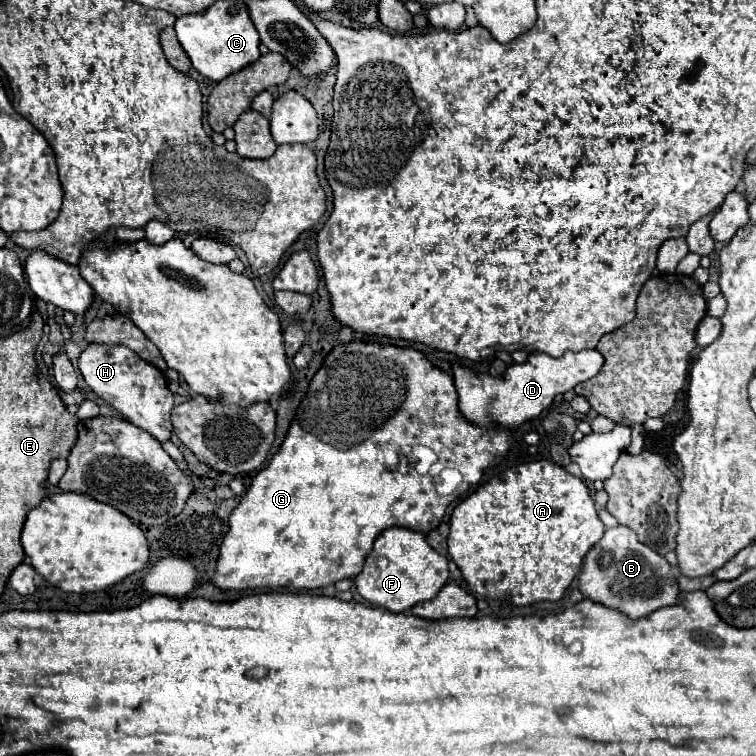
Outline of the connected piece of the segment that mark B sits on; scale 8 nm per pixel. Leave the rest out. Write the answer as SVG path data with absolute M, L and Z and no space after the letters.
M627 526L605 530L605 536L597 542L597 556L593 556L593 552L585 556L579 572L579 592L597 604L623 612L631 620L643 618L663 606L677 604L681 594L675 572L665 556L641 544L637 534Z

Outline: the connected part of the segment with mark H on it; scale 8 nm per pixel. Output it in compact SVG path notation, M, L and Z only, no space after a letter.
M93 344L87 346L79 356L79 370L85 378L85 384L105 402L109 402L123 418L133 422L135 426L149 432L159 442L169 440L171 428L171 410L173 410L173 394L167 388L167 378L159 368L147 364L139 354L135 354L127 346L107 346Z

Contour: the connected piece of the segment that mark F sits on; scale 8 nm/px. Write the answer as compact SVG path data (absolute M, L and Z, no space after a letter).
M389 528L375 540L363 572L355 576L355 586L369 604L389 612L405 612L439 594L449 580L447 564L449 560L427 544L425 534L405 528Z

